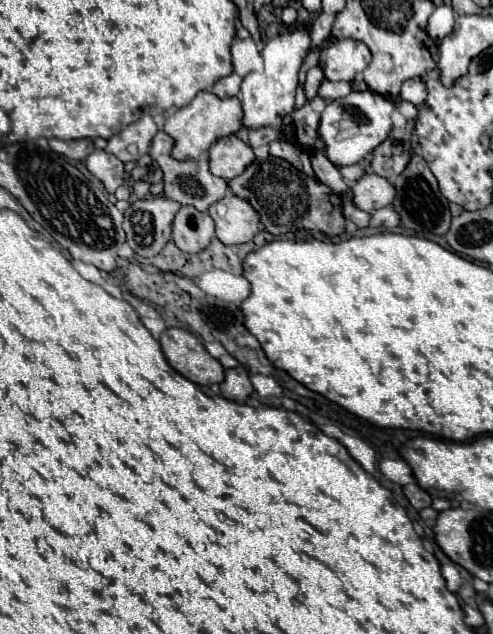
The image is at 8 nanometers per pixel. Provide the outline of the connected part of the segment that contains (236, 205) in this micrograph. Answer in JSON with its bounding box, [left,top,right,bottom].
[210,193,260,245]

